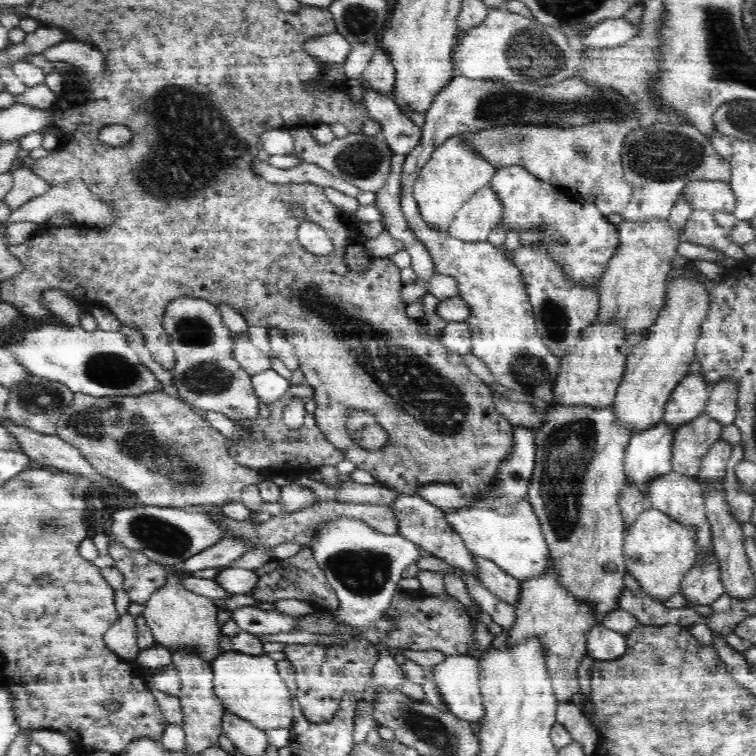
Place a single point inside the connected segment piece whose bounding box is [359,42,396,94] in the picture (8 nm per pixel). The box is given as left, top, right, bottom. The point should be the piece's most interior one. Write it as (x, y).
(380, 75)

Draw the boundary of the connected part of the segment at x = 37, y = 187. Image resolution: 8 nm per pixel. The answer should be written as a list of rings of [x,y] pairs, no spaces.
[[[23,148],[20,149],[18,158],[21,162],[12,169],[14,178],[12,188],[2,199],[8,205],[10,212],[31,198],[46,194],[50,190],[50,185],[44,179],[40,179],[31,169],[24,167],[24,158],[29,157],[29,152]]]

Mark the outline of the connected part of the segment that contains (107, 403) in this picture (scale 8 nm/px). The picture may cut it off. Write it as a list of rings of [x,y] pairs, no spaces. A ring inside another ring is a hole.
[[[169,389],[124,398],[74,393],[72,402],[61,411],[57,435],[70,446],[76,447],[96,471],[134,493],[140,505],[176,508],[213,505],[221,508],[228,502],[241,500],[245,486],[258,484],[266,478],[266,473],[242,466],[232,459],[225,436],[212,428],[199,410],[176,397]],[[120,414],[123,424],[116,427],[113,420],[120,418]]]

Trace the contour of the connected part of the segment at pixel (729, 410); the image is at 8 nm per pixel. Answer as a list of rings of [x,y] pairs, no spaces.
[[[720,379],[710,389],[705,412],[723,425],[732,424],[738,410],[738,383],[732,379]]]

